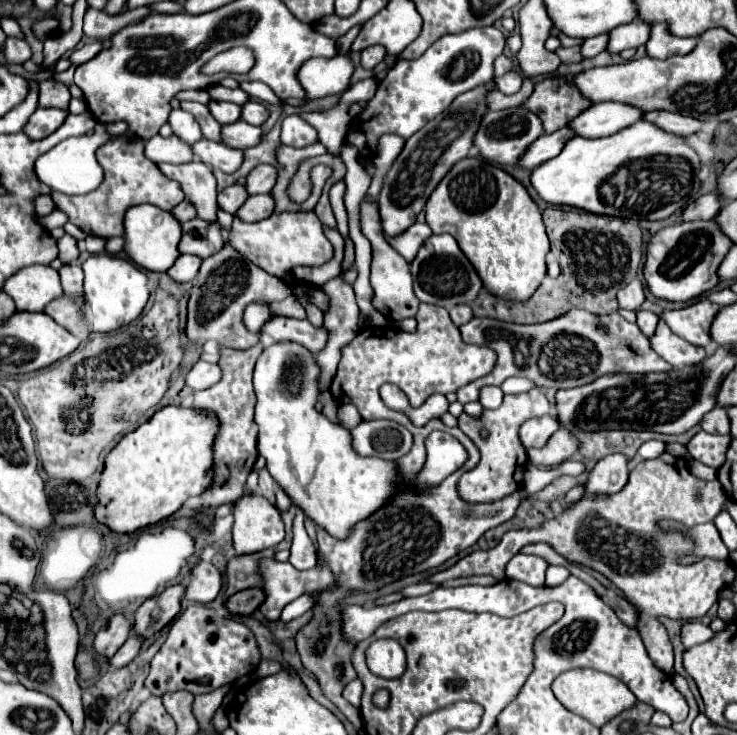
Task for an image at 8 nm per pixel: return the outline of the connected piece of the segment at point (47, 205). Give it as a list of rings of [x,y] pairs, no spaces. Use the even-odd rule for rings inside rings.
[[[38,196],[38,198],[34,200],[34,206],[36,206],[36,214],[38,214],[38,216],[48,216],[48,214],[56,208],[56,204],[52,202],[50,196]]]

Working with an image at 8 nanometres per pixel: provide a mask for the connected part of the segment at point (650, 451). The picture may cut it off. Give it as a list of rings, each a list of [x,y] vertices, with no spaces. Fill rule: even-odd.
[[[648,440],[648,442],[644,442],[644,444],[640,446],[638,454],[640,454],[640,458],[644,458],[644,460],[656,458],[656,456],[660,456],[660,454],[664,452],[664,446],[666,446],[666,442],[662,442],[662,440]]]

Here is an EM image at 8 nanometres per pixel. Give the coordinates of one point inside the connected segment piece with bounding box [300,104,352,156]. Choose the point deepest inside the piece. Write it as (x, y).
(332, 125)

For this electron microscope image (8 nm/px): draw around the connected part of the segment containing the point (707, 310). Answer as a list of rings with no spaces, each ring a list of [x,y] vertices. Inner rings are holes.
[[[698,300],[686,308],[670,310],[662,314],[662,320],[682,338],[692,342],[694,346],[708,346],[712,342],[710,326],[716,318],[720,306],[704,300]]]

